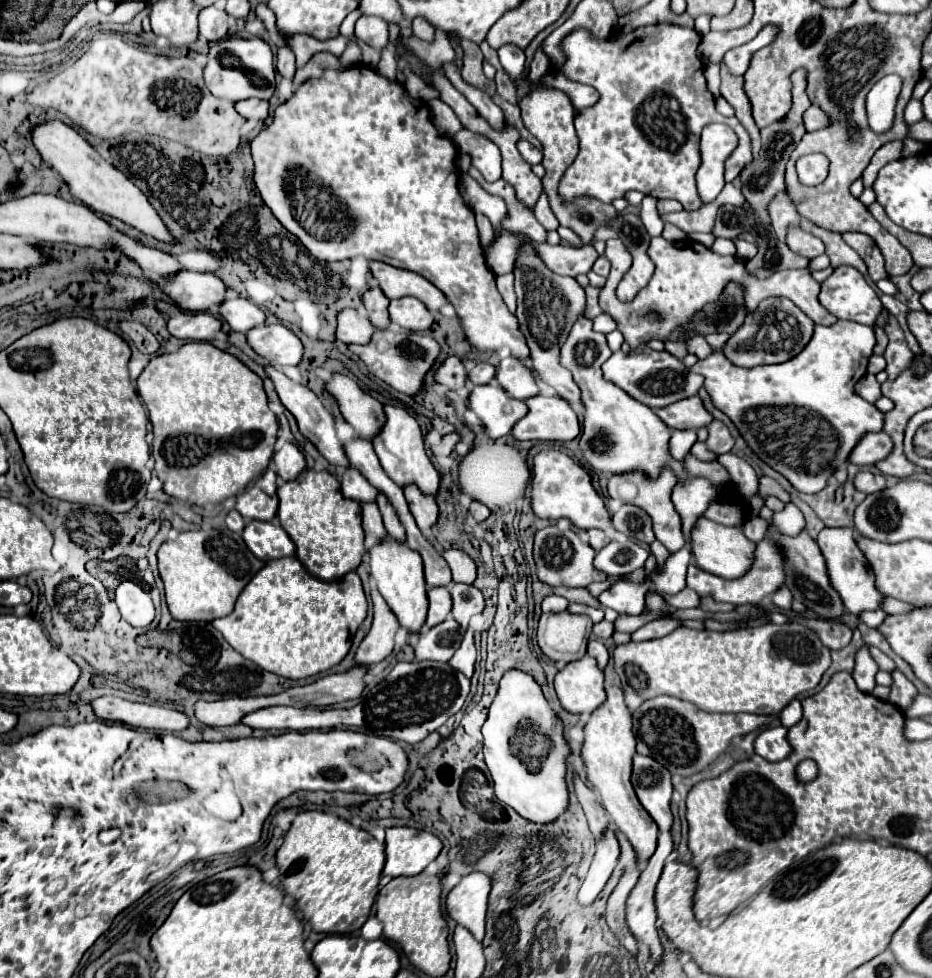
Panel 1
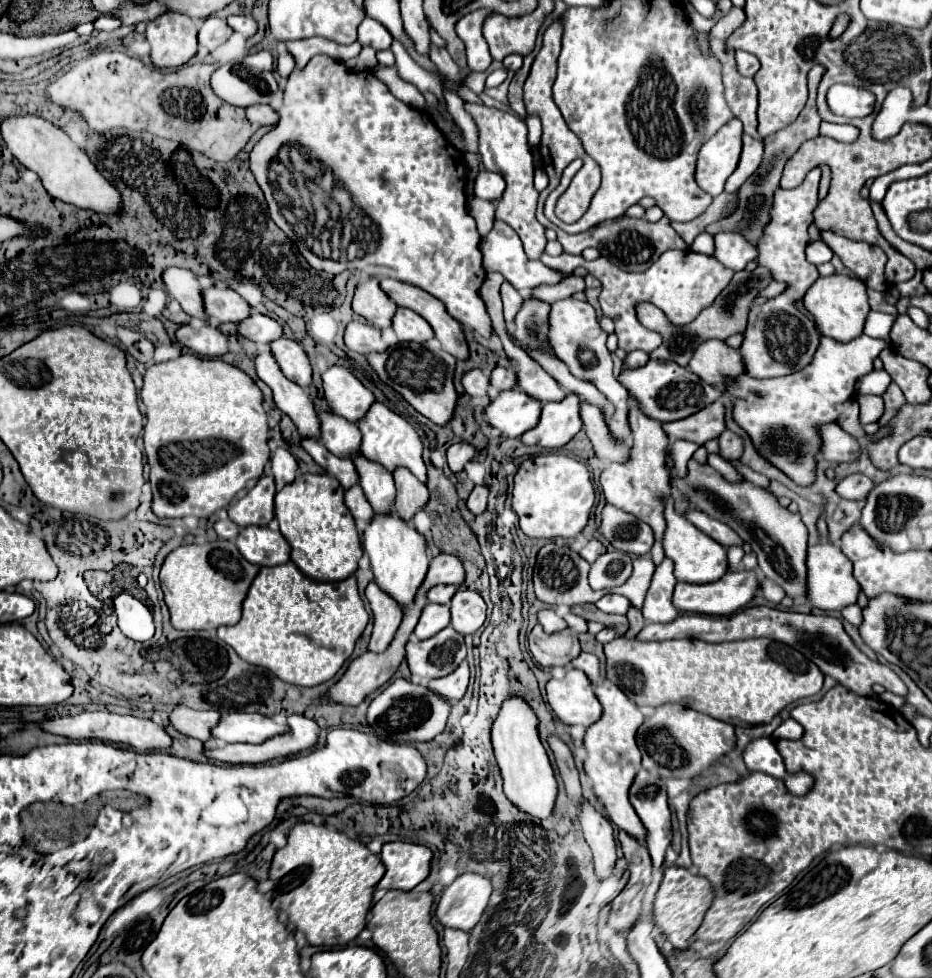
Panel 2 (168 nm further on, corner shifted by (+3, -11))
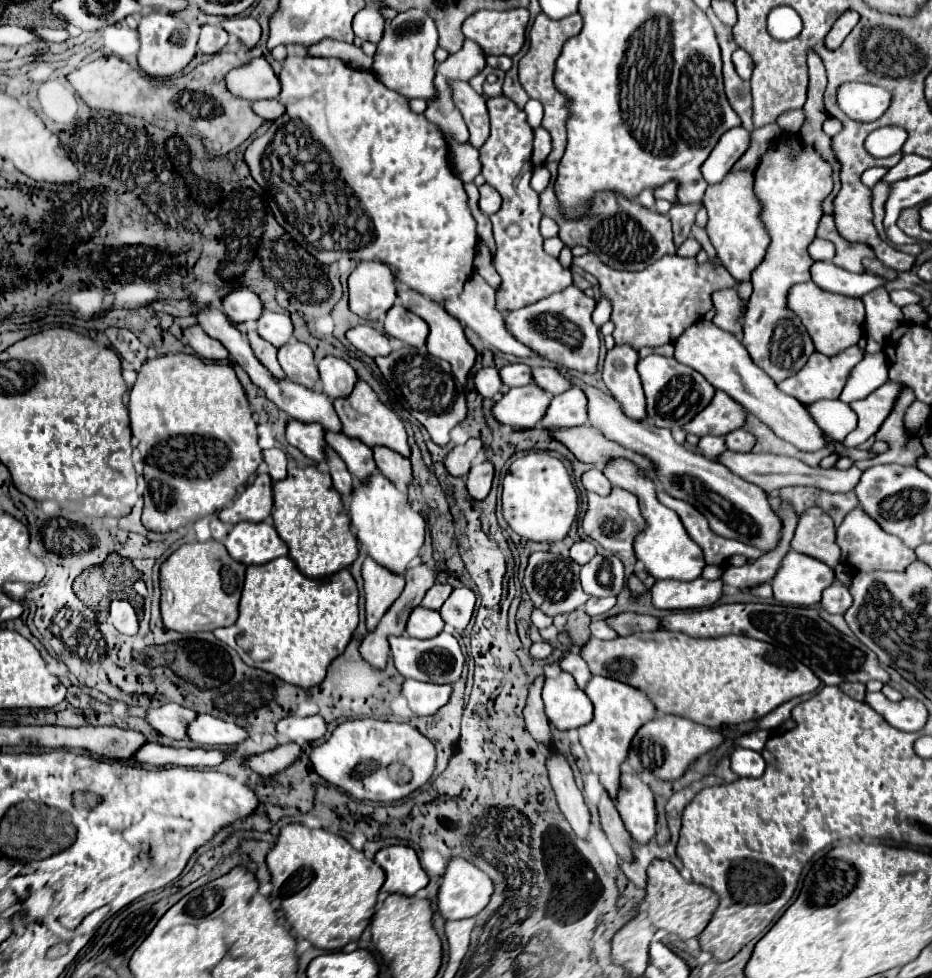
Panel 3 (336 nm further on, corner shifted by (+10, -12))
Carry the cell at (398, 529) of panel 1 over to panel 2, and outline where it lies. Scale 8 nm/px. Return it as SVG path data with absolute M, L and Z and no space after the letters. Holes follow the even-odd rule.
M363 455L355 457L353 463L359 469L359 485L367 501L371 503L373 511L377 515L393 513L393 501L395 501L393 475L389 475L385 469L379 469L379 465L367 461Z

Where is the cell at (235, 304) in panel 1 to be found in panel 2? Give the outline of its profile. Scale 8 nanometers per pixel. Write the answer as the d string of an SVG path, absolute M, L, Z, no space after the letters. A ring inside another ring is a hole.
M251 313L251 317L247 317L237 325L237 335L255 341L259 345L267 345L279 339L283 335L283 329L275 319L261 313Z

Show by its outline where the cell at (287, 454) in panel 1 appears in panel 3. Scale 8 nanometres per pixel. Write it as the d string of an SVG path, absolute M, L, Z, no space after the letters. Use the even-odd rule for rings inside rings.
M278 448L264 450L264 462L268 464L268 468L270 468L270 476L272 476L274 482L286 478L288 458L282 450L278 450Z

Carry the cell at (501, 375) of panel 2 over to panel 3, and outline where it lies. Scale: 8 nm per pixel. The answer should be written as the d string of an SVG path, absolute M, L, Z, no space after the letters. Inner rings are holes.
M508 364L500 370L502 382L506 386L528 386L532 382L532 368L526 364Z

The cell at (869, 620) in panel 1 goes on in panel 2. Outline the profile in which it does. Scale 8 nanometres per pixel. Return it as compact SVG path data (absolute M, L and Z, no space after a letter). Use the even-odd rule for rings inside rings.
M851 605L851 607L847 607L845 611L841 611L841 615L843 615L845 621L849 621L849 623L855 625L855 627L859 627L859 623L863 621L863 615L861 615L859 605Z

